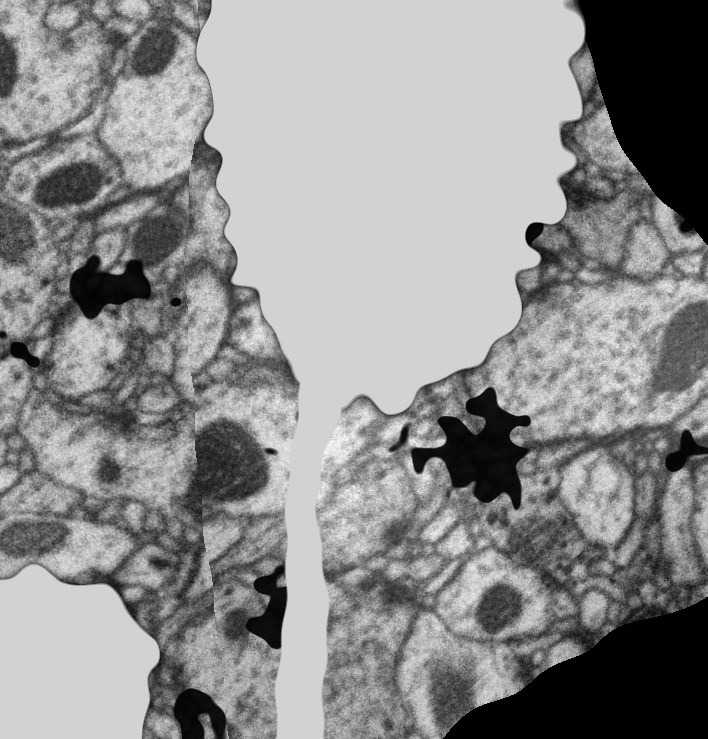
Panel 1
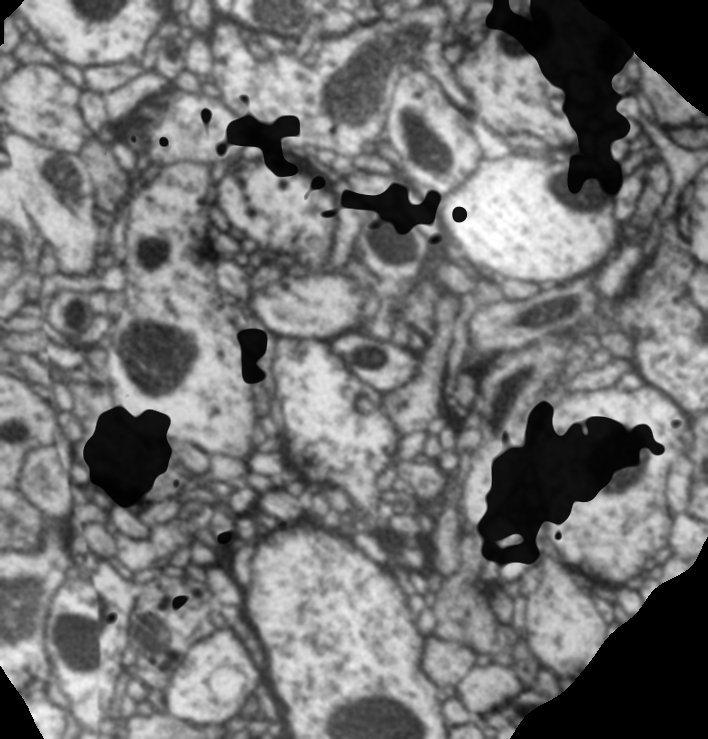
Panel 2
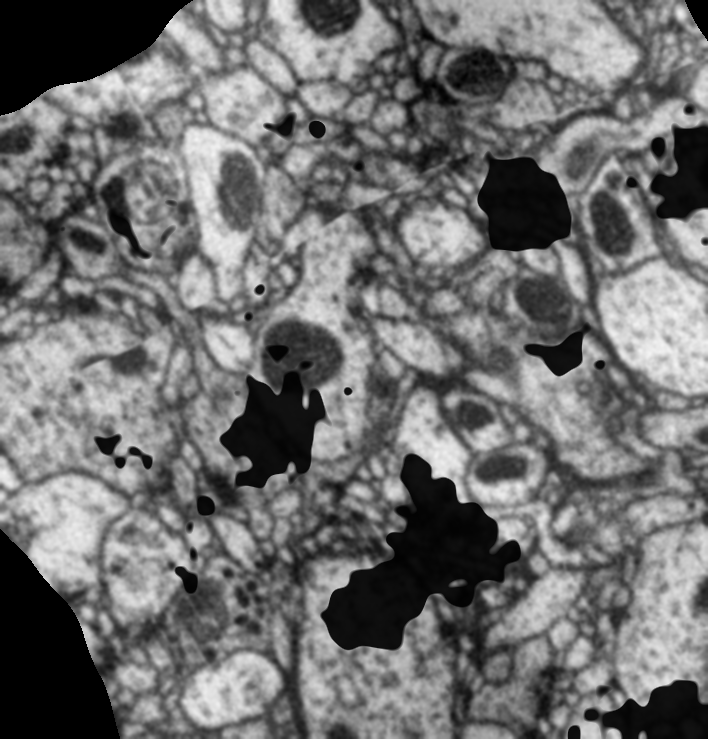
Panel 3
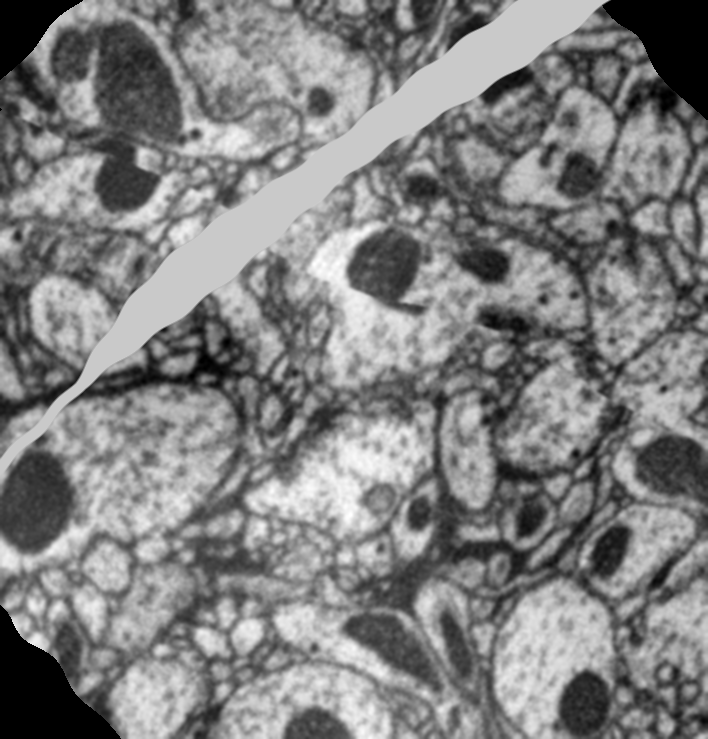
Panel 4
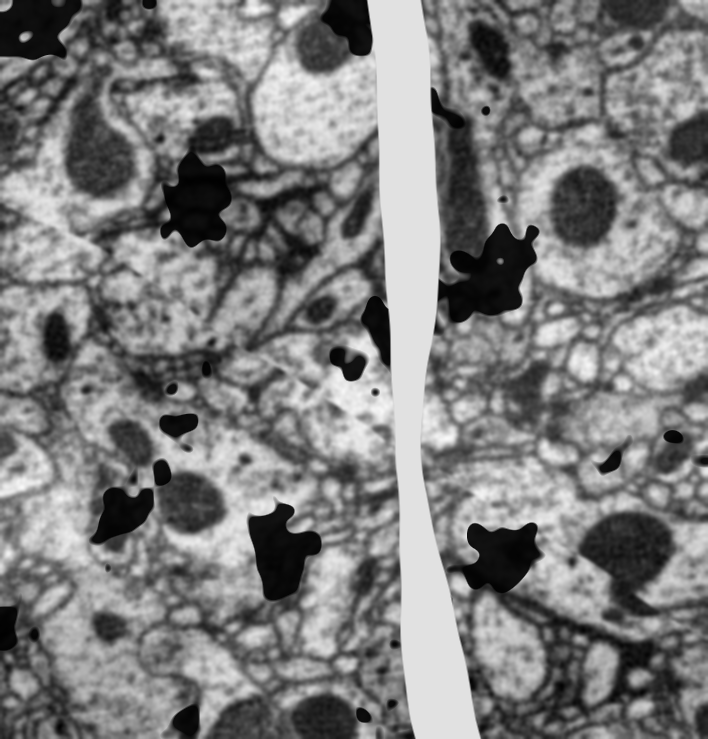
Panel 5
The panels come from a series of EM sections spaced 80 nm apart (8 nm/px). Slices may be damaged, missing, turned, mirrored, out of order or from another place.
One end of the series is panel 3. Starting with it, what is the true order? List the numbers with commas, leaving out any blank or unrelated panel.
3, 1, 2, 4, 5

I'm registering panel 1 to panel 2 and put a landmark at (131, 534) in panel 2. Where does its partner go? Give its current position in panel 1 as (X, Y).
(438, 536)

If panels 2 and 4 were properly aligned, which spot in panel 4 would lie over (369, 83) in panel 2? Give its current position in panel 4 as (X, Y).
(686, 482)

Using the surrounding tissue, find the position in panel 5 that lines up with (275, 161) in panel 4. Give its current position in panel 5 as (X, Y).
(190, 614)

